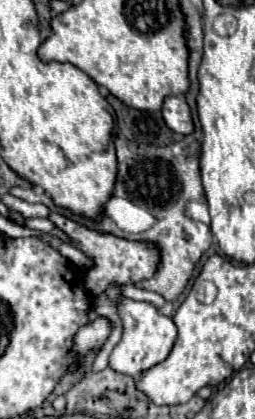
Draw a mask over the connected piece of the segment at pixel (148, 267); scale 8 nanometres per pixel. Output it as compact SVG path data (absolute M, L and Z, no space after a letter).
M50 213L48 219L70 237L72 245L76 249L80 249L92 263L96 269L102 271L102 291L110 285L110 283L136 283L142 279L148 279L154 275L156 267L158 267L158 249L150 243L138 243L138 241L128 241L128 239L120 239L114 235L104 235L104 233L96 233L90 231L88 227L66 219L60 213Z

